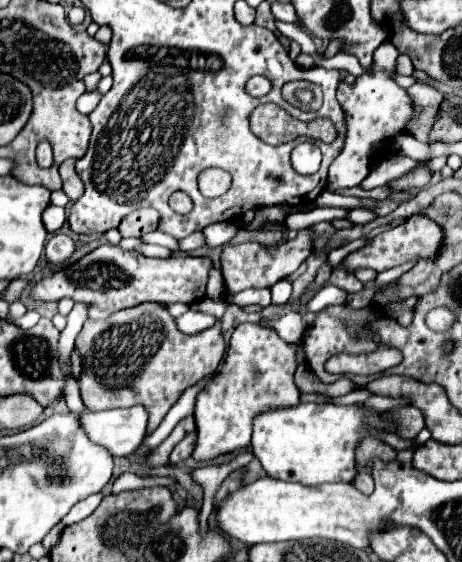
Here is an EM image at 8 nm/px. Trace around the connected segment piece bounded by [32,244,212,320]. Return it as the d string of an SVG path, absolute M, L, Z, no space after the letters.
M100 246L80 258L76 264L44 278L32 288L36 300L60 300L74 298L90 306L90 318L102 320L122 308L130 308L142 302L182 302L194 304L206 298L208 272L212 270L210 258L194 256L170 256L170 258L146 258L120 250L118 246Z

